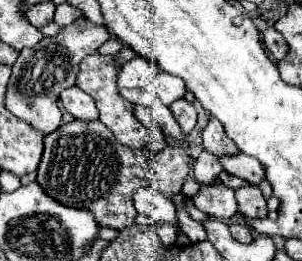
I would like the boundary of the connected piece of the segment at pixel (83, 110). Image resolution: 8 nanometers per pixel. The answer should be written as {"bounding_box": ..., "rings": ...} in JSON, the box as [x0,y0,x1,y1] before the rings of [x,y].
{"bounding_box":[60,86,98,120],"rings":[[[78,86],[66,88],[60,94],[60,102],[78,120],[98,120],[98,108],[96,108],[92,96],[82,92]]]}

